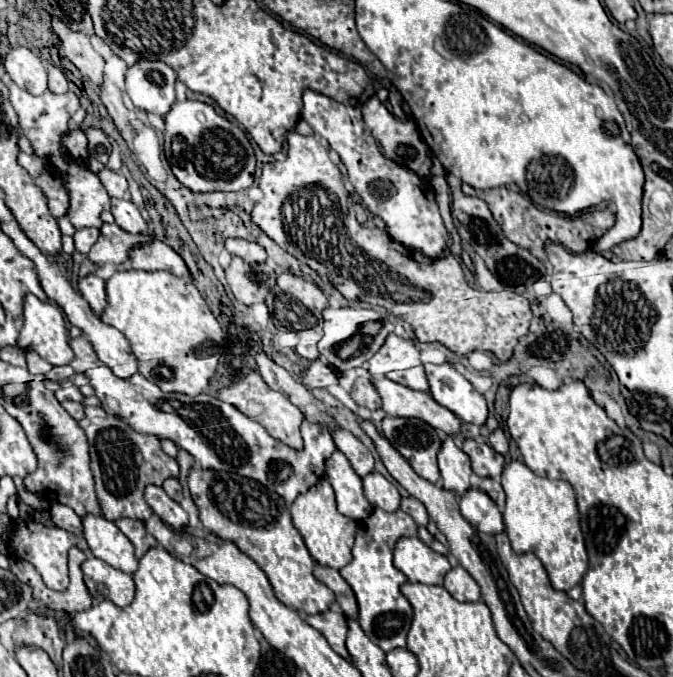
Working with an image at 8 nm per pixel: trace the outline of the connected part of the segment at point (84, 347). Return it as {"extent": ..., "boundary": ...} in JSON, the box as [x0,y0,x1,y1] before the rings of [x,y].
{"extent":[70,336,102,372],"boundary":[[[84,336],[70,340],[70,346],[72,346],[72,350],[74,350],[74,360],[70,362],[70,366],[72,366],[76,372],[86,372],[86,370],[102,364],[102,362],[98,360],[98,356],[94,354],[94,348],[90,346],[90,342],[86,342]]]}

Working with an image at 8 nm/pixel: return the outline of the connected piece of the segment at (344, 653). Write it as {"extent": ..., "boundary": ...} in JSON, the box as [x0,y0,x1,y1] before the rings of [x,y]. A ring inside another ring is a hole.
{"extent":[306,610,350,660],"boundary":[[[324,610],[320,614],[306,616],[306,622],[312,628],[316,628],[328,640],[328,644],[332,646],[334,652],[338,652],[346,660],[350,658],[348,656],[348,650],[344,646],[344,640],[346,640],[346,622],[344,622],[344,616],[340,612]]]}

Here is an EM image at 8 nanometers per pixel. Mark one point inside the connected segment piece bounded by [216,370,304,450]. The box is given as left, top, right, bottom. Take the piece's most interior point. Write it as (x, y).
(251, 396)

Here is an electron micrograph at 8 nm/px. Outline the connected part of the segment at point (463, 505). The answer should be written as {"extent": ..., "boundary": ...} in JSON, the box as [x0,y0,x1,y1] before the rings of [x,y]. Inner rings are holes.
{"extent":[458,488,504,536],"boundary":[[[470,488],[466,494],[462,494],[458,498],[460,504],[460,512],[462,516],[480,532],[496,536],[500,532],[504,532],[504,520],[500,510],[496,508],[496,504],[490,500],[488,494]]]}

